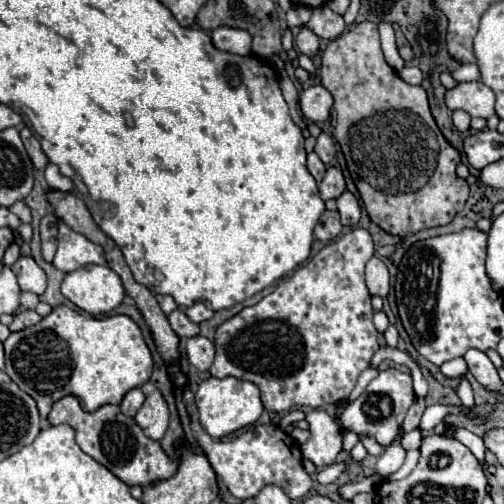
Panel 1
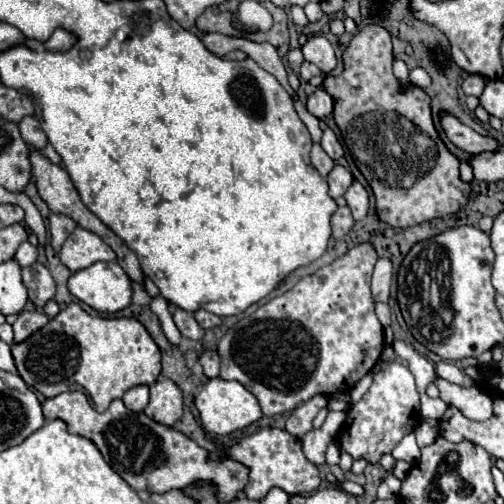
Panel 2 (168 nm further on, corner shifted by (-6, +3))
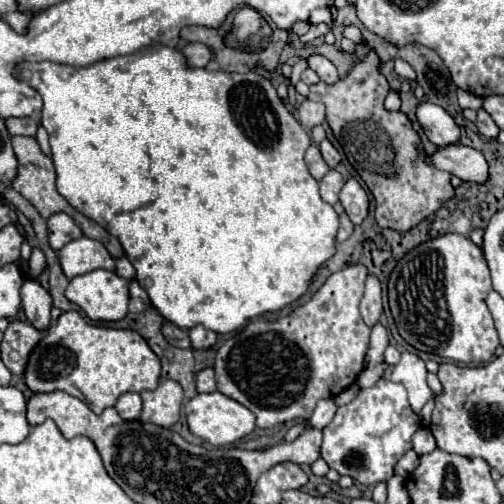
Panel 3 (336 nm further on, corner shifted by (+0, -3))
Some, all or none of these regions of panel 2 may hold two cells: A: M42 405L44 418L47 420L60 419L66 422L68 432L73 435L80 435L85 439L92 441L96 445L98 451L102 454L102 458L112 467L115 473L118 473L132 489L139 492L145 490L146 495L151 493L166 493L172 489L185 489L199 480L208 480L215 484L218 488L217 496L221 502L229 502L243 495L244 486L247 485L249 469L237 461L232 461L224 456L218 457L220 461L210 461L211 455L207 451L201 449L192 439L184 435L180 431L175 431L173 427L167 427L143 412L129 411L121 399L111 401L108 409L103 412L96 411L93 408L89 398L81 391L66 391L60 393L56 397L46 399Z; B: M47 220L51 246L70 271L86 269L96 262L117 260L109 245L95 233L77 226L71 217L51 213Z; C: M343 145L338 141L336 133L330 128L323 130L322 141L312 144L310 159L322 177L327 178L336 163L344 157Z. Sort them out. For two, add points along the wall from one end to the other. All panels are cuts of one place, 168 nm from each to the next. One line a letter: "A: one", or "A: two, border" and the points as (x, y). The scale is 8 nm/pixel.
A: one
B: two, border (77, 226), (61, 244), (58, 252)
C: two, border (319, 144), (327, 154), (335, 163)

